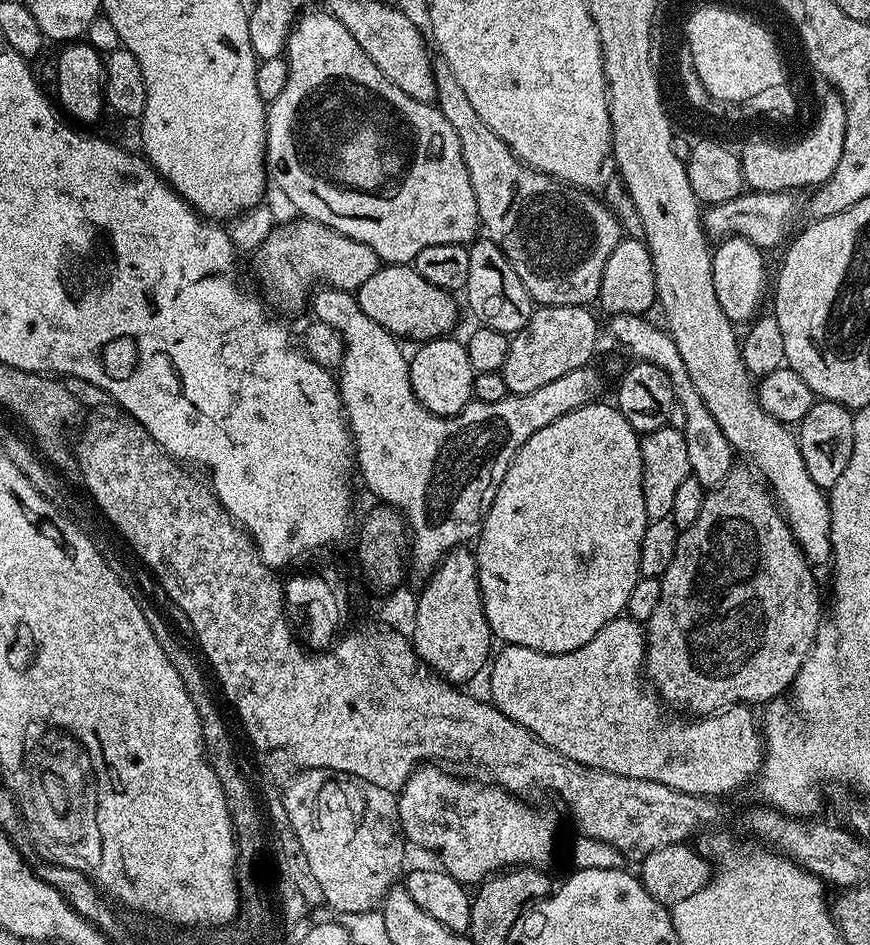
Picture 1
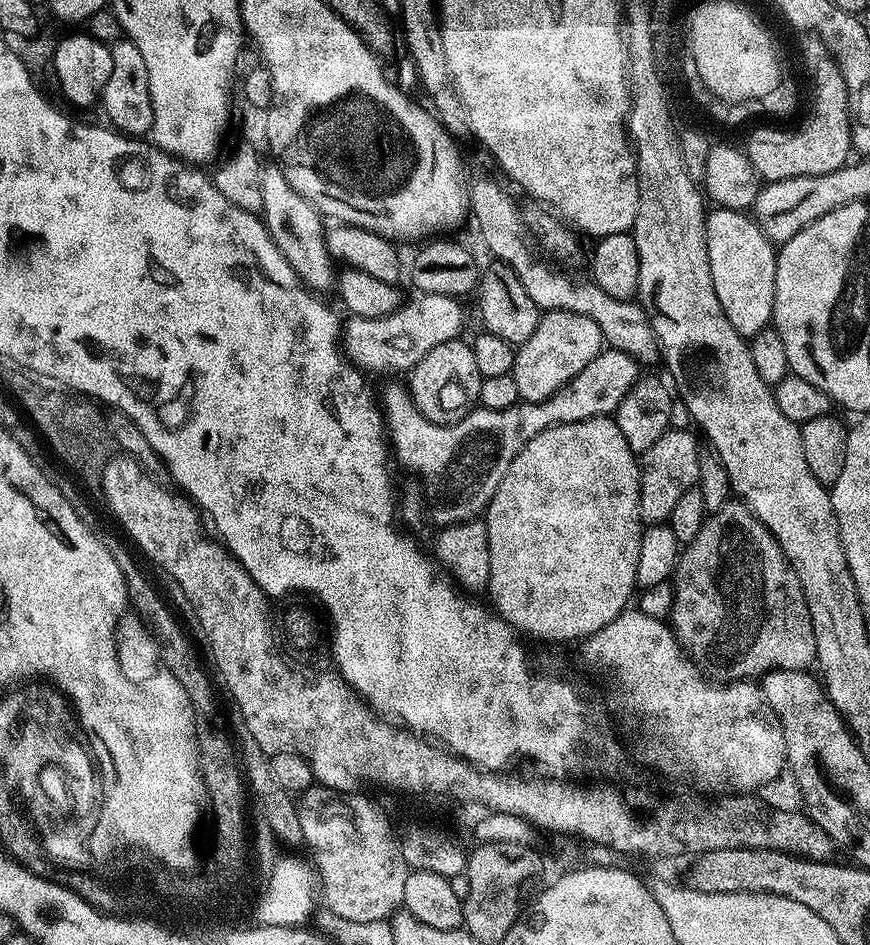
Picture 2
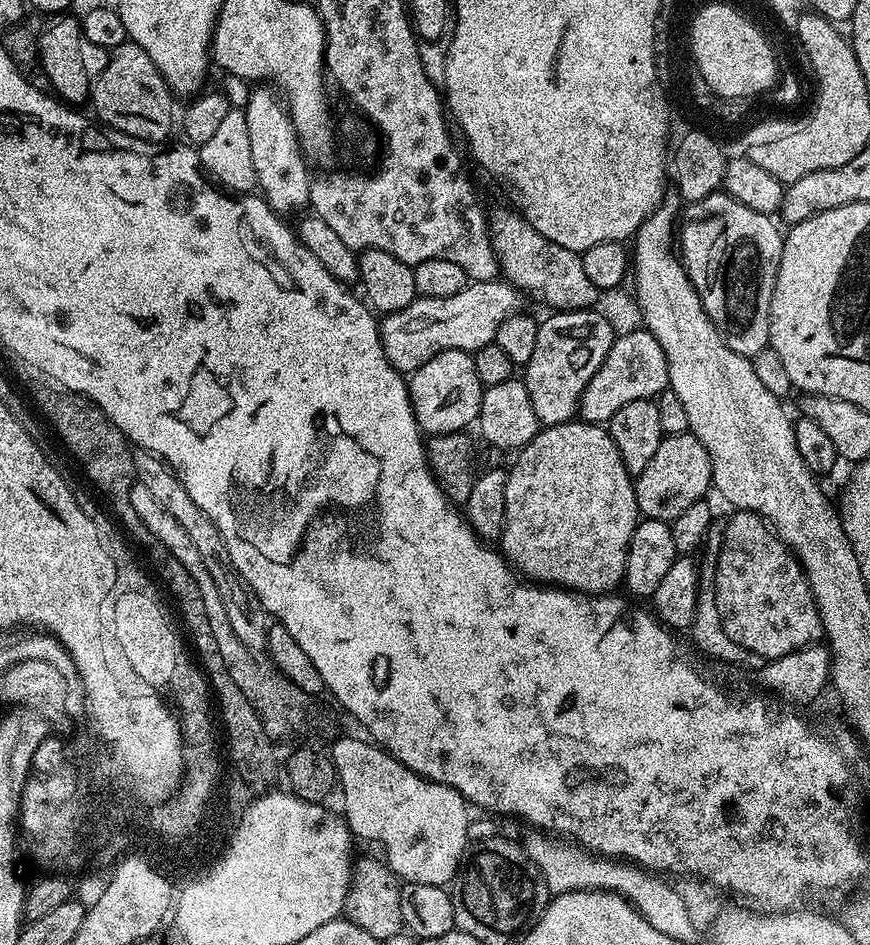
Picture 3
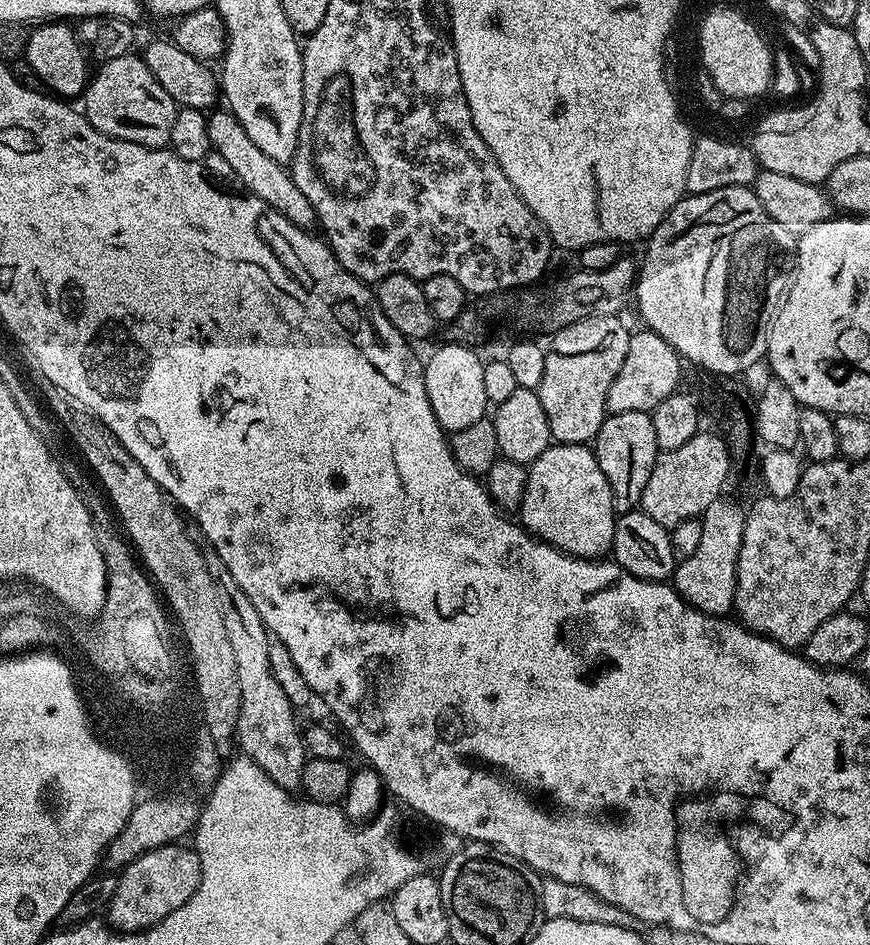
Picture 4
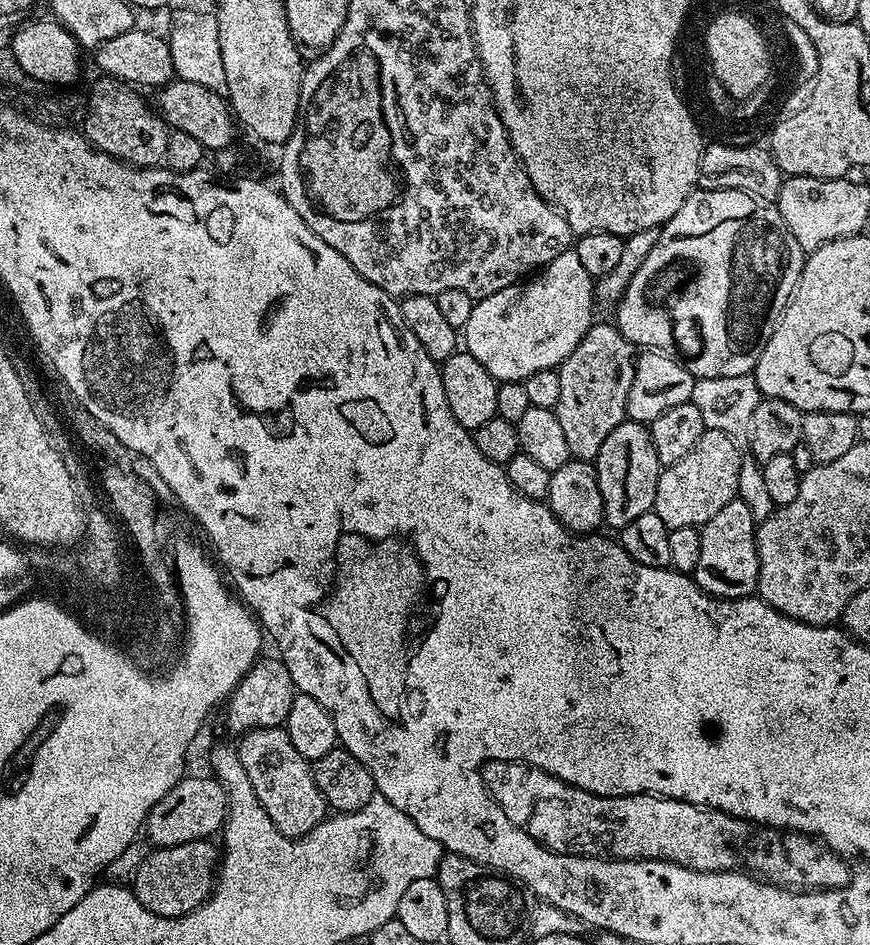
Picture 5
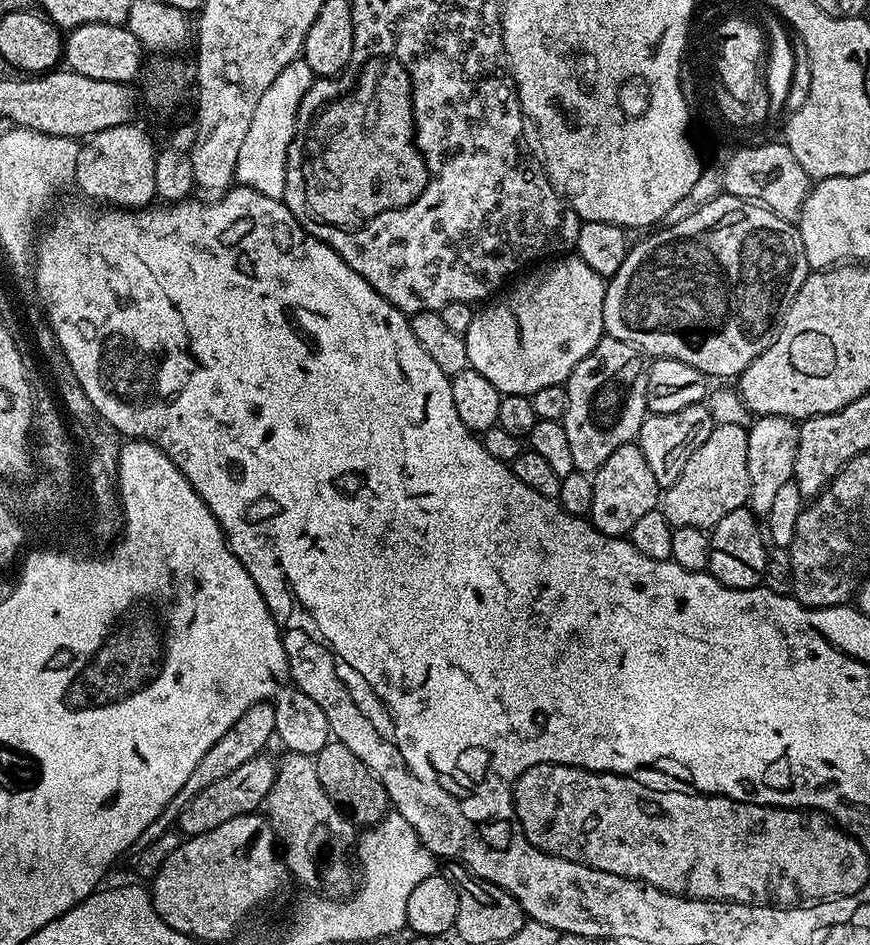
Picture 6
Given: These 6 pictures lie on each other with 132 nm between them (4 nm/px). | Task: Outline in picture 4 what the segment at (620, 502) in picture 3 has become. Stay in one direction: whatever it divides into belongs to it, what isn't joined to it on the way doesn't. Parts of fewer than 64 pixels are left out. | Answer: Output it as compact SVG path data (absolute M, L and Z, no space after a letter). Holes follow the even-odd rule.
M549 444L533 464L527 465L526 494L518 509L519 523L538 540L552 544L559 552L594 560L609 555L617 511L610 482L598 466L595 451L588 444Z

